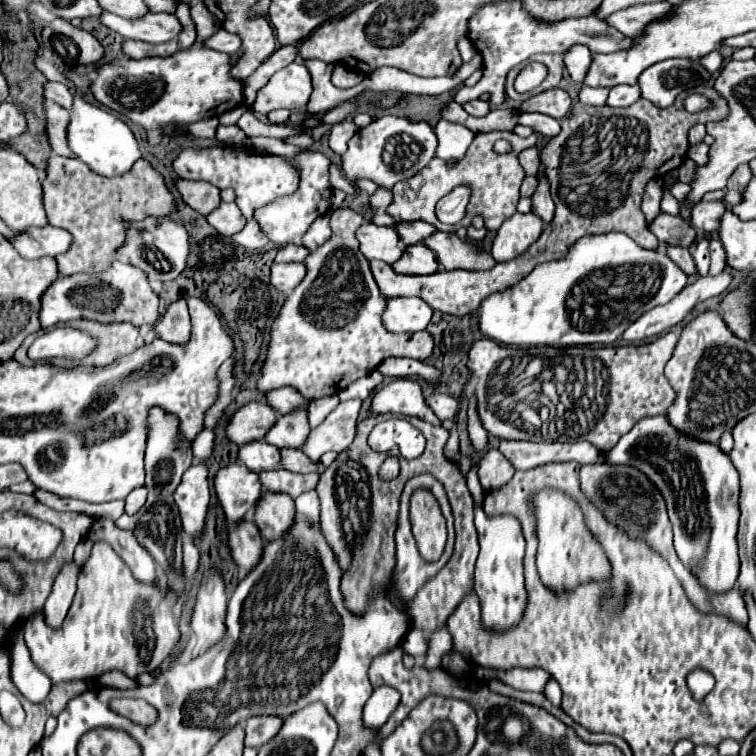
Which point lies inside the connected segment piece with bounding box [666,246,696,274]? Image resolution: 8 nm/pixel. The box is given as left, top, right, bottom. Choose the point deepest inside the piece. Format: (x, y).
(681, 256)

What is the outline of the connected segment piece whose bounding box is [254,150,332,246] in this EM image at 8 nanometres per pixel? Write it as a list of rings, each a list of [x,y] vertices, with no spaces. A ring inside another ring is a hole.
[[[304,150],[292,158],[286,158],[288,162],[296,162],[298,170],[300,170],[300,184],[298,184],[298,190],[294,194],[288,194],[288,196],[280,196],[268,204],[264,204],[262,208],[254,210],[254,218],[256,222],[260,224],[262,232],[278,246],[284,246],[284,244],[298,244],[302,240],[302,236],[308,232],[310,224],[322,216],[324,212],[328,212],[330,204],[328,204],[328,198],[330,198],[330,160],[322,154],[322,152],[312,152],[312,150]]]

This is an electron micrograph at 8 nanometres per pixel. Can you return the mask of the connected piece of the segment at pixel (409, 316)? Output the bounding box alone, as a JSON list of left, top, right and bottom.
[384,298,434,332]

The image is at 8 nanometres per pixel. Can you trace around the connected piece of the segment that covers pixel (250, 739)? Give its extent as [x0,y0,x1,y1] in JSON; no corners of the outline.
[244,716,284,748]

